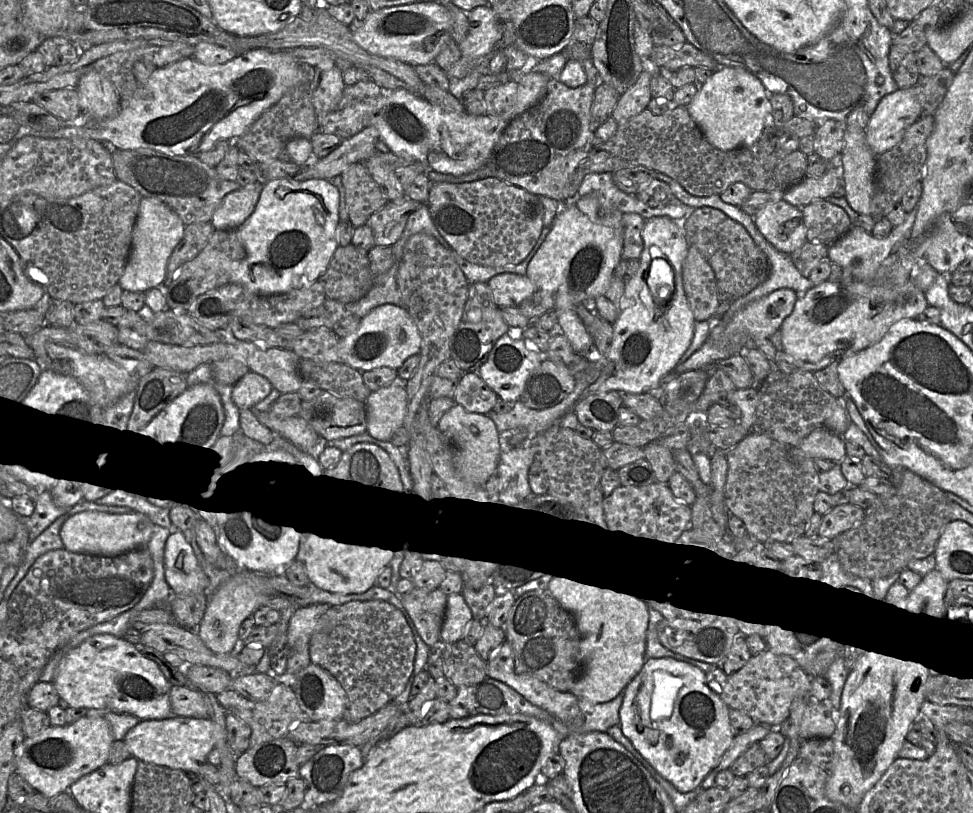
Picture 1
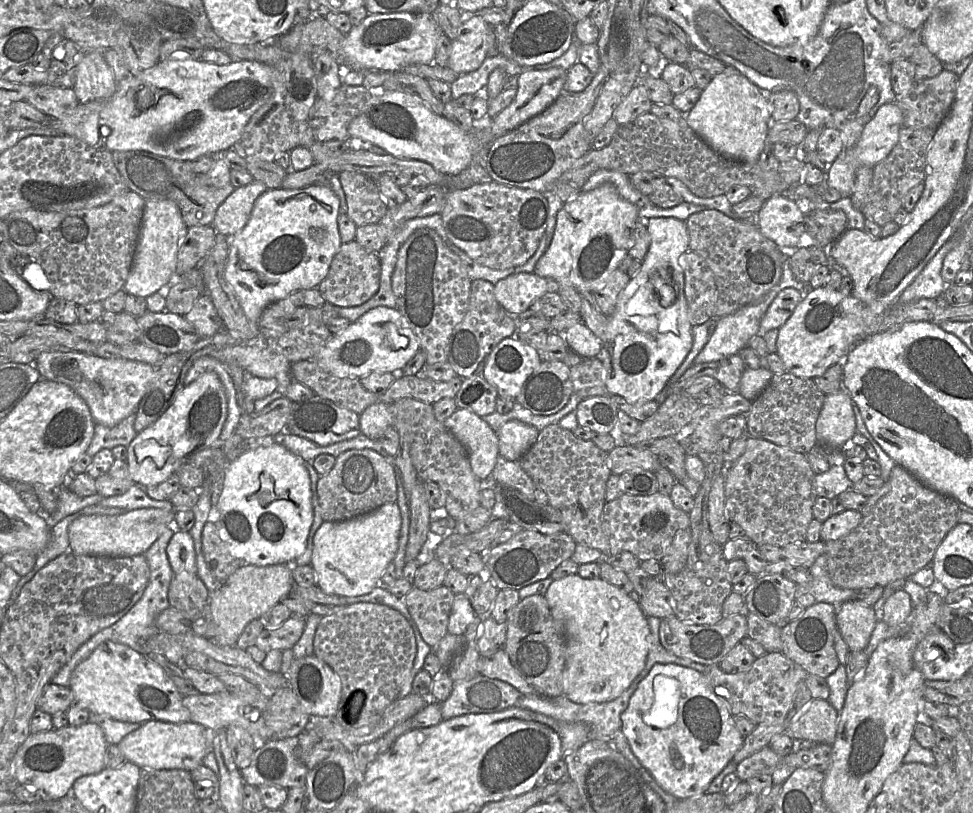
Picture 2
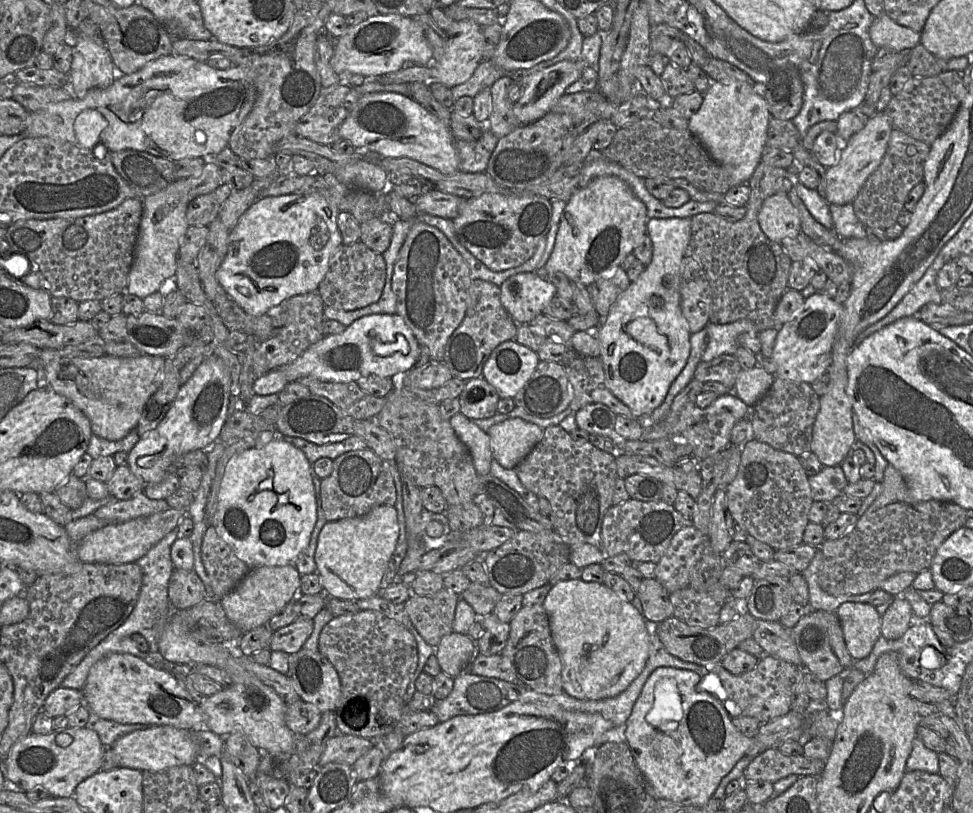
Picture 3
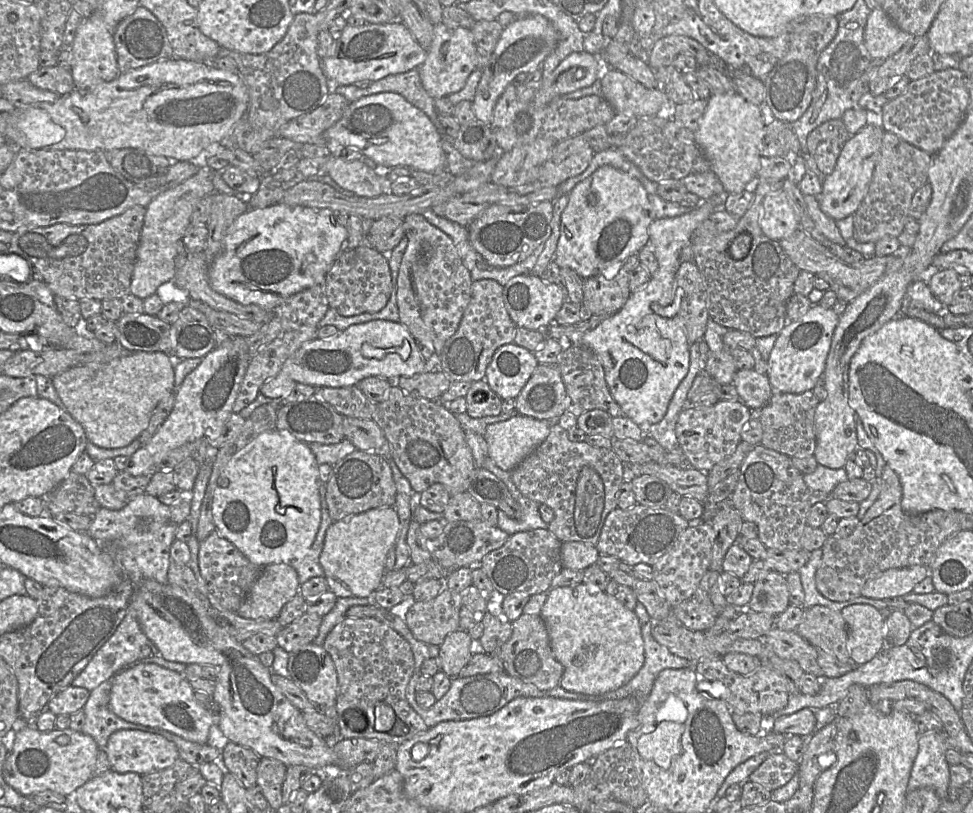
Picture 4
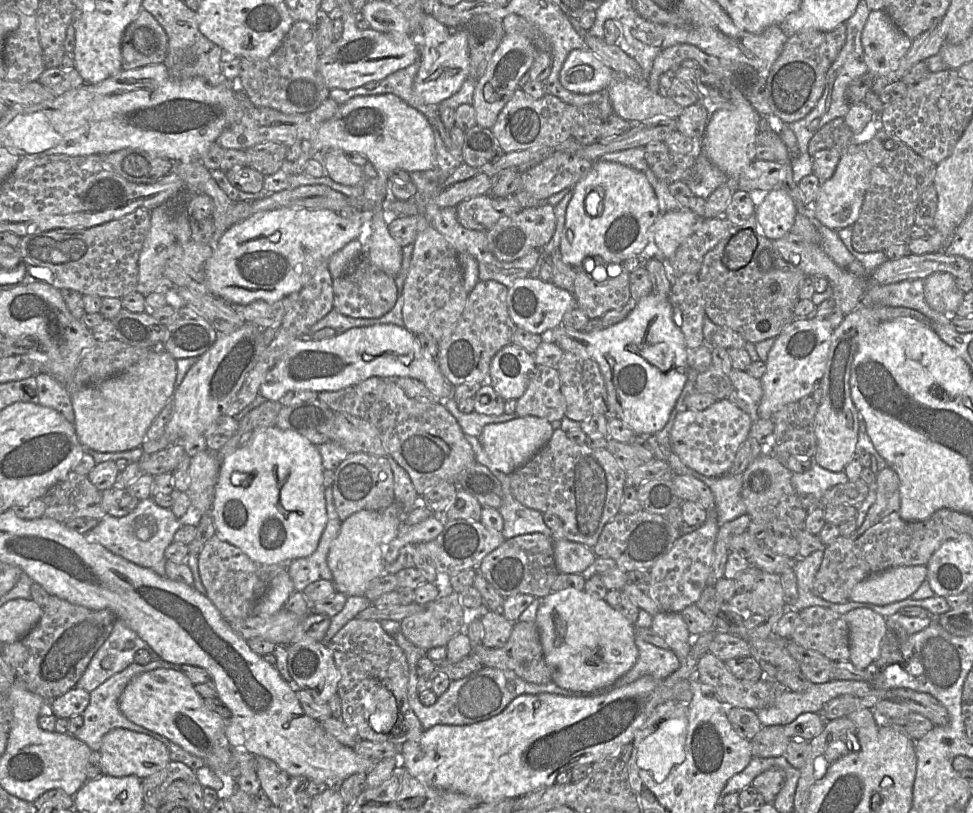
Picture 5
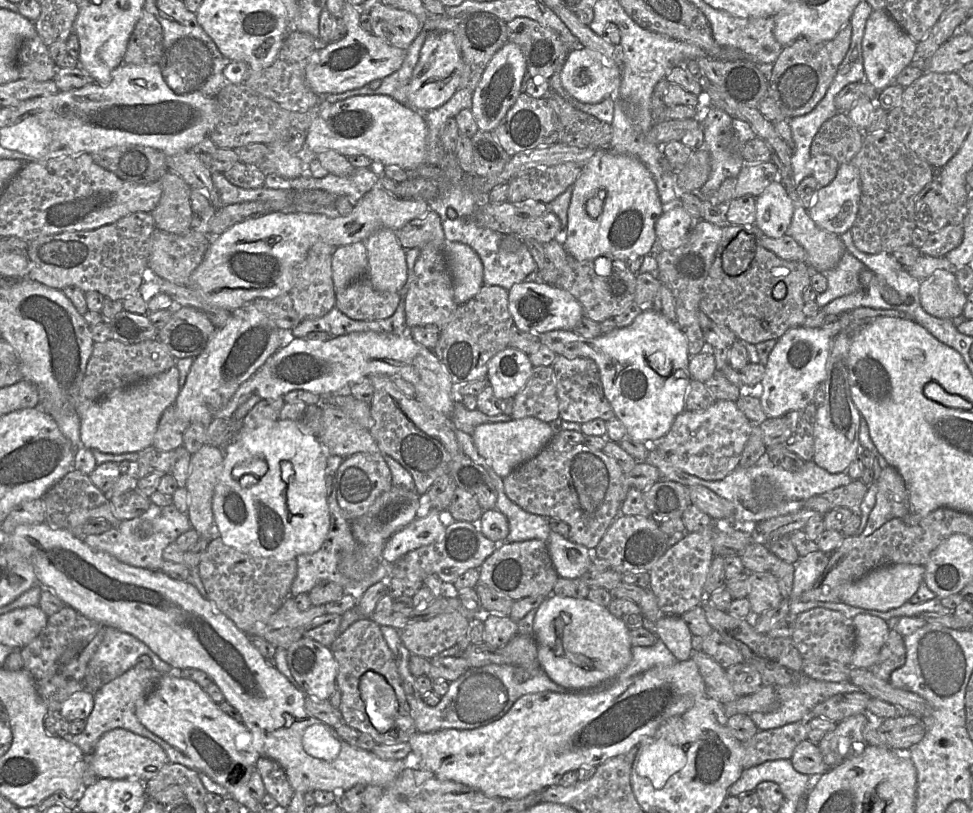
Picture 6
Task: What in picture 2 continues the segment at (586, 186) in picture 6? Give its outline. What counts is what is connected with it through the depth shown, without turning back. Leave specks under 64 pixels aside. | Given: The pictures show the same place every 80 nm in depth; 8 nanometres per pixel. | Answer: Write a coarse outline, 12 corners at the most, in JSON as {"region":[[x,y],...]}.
{"region":[[612,184],[558,212],[534,273],[599,289],[628,255],[638,208]]}

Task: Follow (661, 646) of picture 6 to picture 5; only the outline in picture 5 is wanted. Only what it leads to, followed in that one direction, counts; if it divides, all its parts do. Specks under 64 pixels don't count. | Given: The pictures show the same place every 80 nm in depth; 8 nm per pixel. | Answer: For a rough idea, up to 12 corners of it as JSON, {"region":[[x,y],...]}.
{"region":[[635,636],[638,659],[611,692],[646,675],[664,680],[681,666],[672,650]]}

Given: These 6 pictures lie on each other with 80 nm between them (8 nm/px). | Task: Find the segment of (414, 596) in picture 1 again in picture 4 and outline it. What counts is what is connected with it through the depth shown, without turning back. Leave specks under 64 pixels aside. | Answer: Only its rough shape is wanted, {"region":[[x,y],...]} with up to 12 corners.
{"region":[[462,595],[415,601],[405,623],[426,645],[459,630]]}

